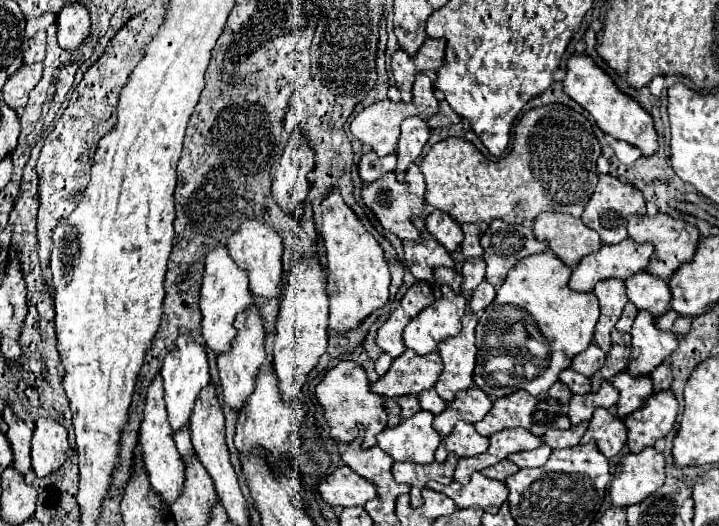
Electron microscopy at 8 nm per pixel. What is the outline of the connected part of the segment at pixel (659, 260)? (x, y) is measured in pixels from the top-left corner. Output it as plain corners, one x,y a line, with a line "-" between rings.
658,212
656,216
630,216
628,218
628,234
632,240
636,242
652,242
654,244
654,254
652,260
648,264
648,272
652,272
654,276
660,276
664,280
670,280
670,276
686,262
692,260
698,240
700,240
700,232
694,224
684,222
684,220
676,220
670,214

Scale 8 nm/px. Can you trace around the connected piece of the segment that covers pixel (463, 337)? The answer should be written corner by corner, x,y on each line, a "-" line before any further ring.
466,314
462,318
460,334
448,340
442,340
442,344
438,346
440,356
444,360
444,372
440,374
434,390
448,404
456,398
460,390
466,390
474,384
472,372
474,372
476,354
478,354
476,340
474,340
476,324
478,324
478,316

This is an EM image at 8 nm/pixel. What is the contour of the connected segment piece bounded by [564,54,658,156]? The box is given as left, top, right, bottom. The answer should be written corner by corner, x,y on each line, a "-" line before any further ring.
574,54
568,60
564,92
572,100
582,104
594,116
598,128
602,128
606,134
638,146
644,156
658,152
658,132
654,128
652,116
644,110
644,106
638,100
624,94
612,80
612,76
608,76
588,54

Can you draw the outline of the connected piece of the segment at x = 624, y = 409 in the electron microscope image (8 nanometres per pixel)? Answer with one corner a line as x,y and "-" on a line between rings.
620,372
614,376
612,384
620,390
618,412
616,412
618,418
624,418
624,416
632,414
634,410
642,408
642,404
652,394
652,378
650,376
640,376
640,380
636,380
636,376
628,376
628,372

